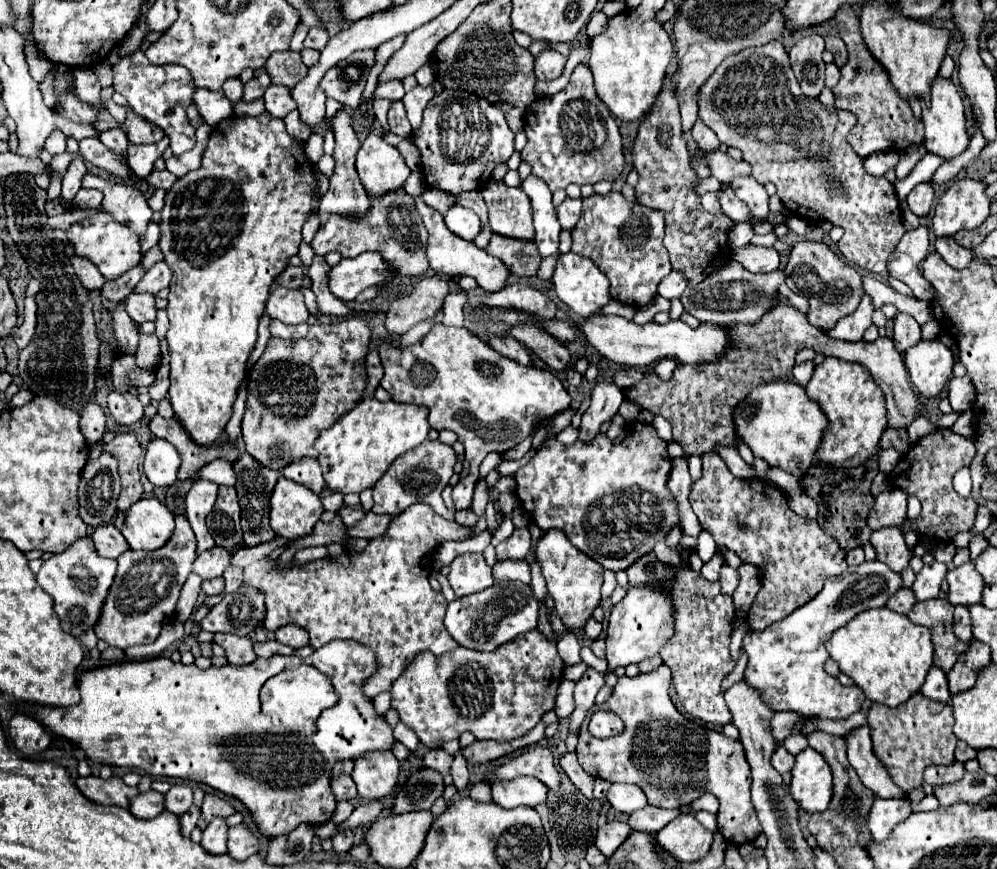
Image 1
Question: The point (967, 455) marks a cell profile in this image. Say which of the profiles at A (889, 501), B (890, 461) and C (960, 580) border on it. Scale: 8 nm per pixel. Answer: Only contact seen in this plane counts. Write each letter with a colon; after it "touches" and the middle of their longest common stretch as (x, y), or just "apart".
A: touches (900, 489)
B: touches (895, 467)
C: apart

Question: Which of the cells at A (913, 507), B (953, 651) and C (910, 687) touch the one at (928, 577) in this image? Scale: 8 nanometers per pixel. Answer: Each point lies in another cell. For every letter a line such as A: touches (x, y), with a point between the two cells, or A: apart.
A: apart
B: touches (928, 599)
C: apart

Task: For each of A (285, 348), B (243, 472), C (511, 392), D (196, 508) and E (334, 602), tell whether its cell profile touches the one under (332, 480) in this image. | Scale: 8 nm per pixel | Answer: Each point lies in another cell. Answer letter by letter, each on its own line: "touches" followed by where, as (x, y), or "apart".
A: touches (332, 425)
B: apart
C: touches (418, 405)
D: apart
E: apart

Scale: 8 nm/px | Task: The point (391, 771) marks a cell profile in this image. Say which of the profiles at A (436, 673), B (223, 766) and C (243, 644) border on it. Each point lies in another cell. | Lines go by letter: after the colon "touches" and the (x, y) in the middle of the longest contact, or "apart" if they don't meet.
A: apart
B: touches (372, 752)
C: apart

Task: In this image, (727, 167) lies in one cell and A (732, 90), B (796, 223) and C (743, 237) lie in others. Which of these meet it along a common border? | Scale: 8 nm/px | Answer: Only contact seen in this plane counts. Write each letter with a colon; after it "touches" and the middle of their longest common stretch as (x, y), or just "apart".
A: touches (749, 164)
B: apart
C: apart

